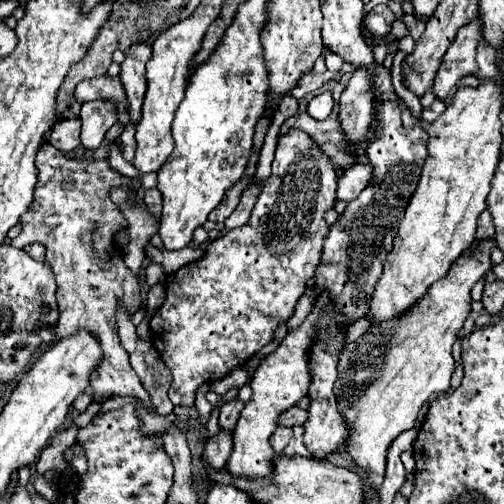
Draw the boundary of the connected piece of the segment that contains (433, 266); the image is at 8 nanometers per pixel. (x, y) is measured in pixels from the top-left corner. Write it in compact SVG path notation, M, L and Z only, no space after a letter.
M483 80L479 88L459 88L453 96L451 104L447 104L441 118L431 122L427 126L429 134L429 156L421 170L421 180L415 190L415 194L409 200L409 206L405 210L405 218L399 224L397 238L393 242L393 250L389 252L383 274L375 286L371 310L369 316L373 316L373 322L393 318L395 314L409 310L433 282L443 278L453 260L461 256L465 248L471 246L475 240L475 228L481 212L487 208L485 198L491 190L491 180L499 164L499 150L501 150L501 120L499 112L503 108L503 84L495 80Z

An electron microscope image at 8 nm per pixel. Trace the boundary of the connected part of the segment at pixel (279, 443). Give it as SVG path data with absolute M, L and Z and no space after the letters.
M277 428L277 432L273 432L271 444L273 444L273 448L275 448L277 454L283 452L283 448L289 444L291 436L293 436L293 430L291 428Z

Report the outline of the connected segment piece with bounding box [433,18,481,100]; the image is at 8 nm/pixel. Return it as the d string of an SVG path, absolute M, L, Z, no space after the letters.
M475 18L465 28L459 30L455 42L449 46L447 54L443 56L443 64L433 82L433 94L439 100L445 100L449 90L463 76L471 76L479 70L479 66L475 62L475 48L477 48L479 40L481 40L481 24Z

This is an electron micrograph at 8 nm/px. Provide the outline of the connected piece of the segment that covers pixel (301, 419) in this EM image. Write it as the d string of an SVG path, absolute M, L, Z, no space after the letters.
M297 406L289 408L289 412L285 412L285 416L281 416L279 426L295 426L295 424L305 424L307 420L307 410L301 410Z

